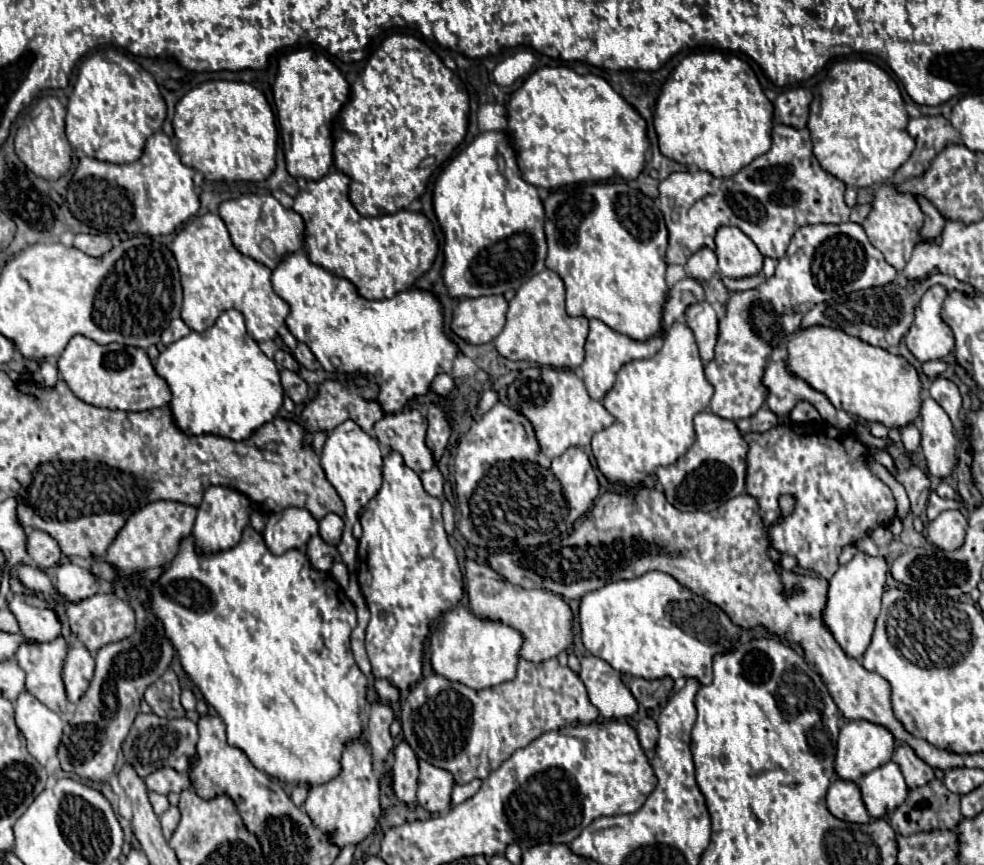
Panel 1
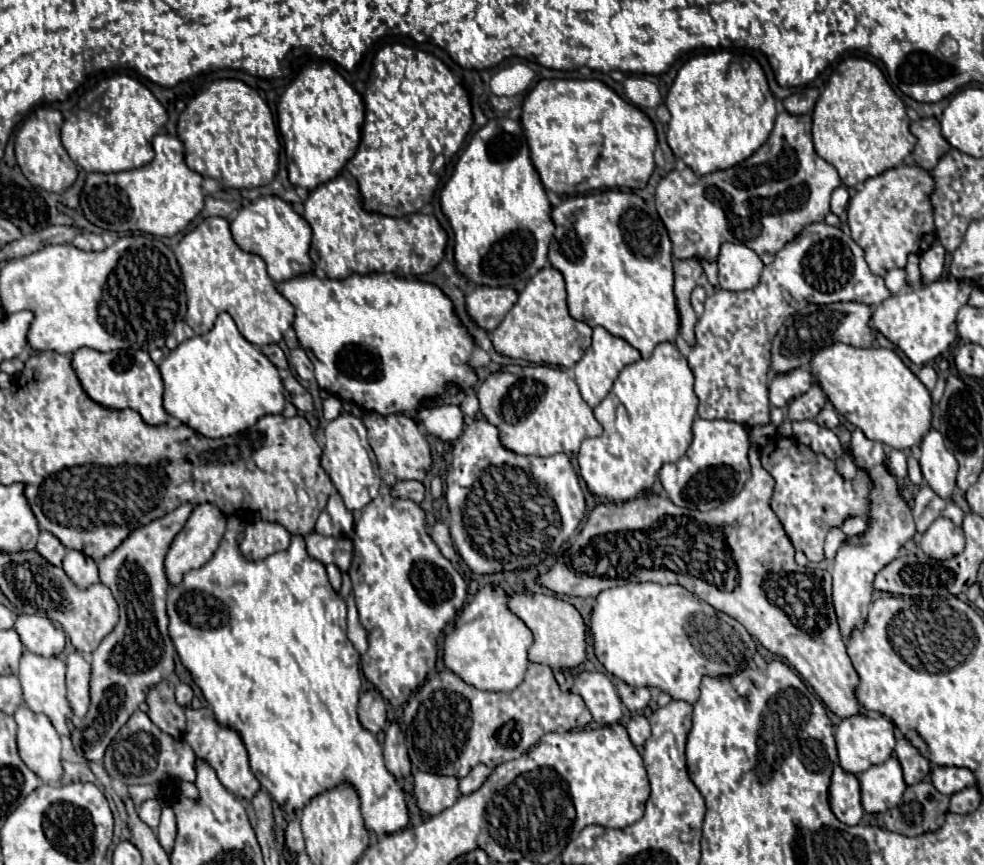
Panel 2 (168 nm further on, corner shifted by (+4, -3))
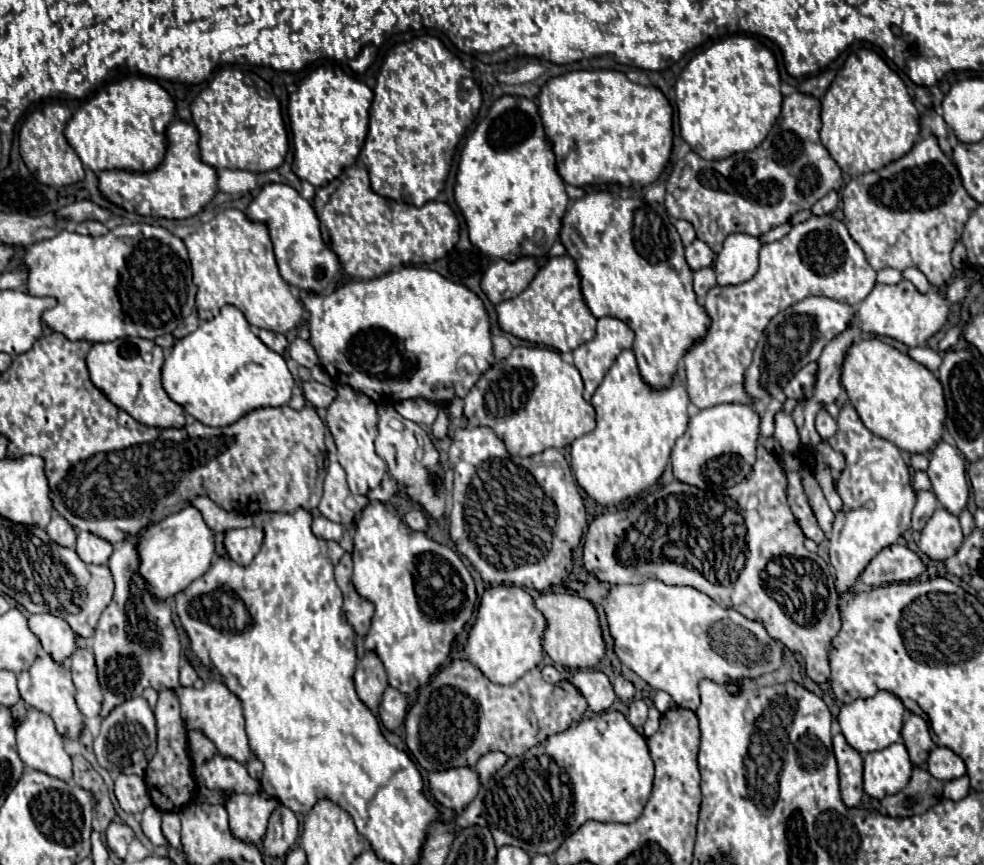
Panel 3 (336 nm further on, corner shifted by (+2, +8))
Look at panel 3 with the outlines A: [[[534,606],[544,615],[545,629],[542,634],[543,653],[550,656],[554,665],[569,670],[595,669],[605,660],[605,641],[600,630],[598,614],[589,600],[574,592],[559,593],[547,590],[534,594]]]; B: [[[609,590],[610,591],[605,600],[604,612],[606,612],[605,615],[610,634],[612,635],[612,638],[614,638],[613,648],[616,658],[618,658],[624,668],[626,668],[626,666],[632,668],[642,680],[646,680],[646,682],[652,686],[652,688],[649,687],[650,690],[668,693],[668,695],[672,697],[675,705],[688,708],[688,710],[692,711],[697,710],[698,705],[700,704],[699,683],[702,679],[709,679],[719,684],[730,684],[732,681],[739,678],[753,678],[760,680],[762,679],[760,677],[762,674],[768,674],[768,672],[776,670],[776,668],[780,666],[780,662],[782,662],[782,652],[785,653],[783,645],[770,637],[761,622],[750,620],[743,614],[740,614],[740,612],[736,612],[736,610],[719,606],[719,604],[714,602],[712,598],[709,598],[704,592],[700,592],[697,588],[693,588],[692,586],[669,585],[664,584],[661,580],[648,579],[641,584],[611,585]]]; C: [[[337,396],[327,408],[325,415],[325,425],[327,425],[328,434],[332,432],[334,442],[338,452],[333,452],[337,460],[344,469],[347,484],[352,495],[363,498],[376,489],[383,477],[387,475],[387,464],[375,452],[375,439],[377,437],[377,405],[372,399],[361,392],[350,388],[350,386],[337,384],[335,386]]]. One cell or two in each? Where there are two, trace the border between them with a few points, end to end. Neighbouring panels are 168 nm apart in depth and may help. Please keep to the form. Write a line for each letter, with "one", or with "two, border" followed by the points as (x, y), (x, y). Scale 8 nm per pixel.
A: one
B: one
C: one

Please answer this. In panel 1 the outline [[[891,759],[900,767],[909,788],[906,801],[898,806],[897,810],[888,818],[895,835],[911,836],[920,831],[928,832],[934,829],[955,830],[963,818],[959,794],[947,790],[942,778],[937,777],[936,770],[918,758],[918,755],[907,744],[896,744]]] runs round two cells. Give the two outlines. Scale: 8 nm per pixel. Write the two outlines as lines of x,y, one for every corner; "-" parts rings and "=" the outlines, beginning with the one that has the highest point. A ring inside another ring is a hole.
896,744
891,759
900,767
909,790
926,786
927,782
937,777
936,770
918,758
918,755
907,744
=
936,777
927,782
926,786
909,790
906,801
898,806
888,821
895,835
911,836
920,831
928,832
934,829
955,830
962,818
961,797
947,790
942,778

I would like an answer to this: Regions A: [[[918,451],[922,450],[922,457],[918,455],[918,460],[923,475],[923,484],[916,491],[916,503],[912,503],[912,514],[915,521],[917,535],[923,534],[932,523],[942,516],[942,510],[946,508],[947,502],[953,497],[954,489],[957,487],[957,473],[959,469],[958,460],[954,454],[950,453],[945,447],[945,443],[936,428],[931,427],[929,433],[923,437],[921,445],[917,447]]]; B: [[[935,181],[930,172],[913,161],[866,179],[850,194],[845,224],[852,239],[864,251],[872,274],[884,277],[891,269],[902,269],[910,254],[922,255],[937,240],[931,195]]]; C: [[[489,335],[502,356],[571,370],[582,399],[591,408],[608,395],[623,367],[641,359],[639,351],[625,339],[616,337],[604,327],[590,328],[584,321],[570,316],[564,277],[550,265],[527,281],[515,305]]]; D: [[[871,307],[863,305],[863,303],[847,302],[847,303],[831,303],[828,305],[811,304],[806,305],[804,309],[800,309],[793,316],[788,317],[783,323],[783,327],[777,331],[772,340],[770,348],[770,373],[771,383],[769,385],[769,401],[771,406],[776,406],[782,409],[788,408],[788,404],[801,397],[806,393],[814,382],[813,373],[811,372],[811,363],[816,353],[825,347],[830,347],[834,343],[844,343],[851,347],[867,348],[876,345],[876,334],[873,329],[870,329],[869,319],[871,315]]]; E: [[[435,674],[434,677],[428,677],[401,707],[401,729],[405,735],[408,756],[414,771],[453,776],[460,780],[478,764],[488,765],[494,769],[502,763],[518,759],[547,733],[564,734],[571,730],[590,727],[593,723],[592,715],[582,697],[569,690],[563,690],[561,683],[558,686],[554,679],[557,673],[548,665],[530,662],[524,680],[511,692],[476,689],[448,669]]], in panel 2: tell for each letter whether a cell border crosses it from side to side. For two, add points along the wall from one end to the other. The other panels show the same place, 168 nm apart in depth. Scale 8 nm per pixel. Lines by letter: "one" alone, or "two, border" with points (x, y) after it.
A: two, border (923, 483), (927, 484), (946, 502)
B: one
C: two, border (593, 328), (589, 345), (571, 369)
D: two, border (809, 367), (798, 367), (788, 372), (772, 374)
E: one

